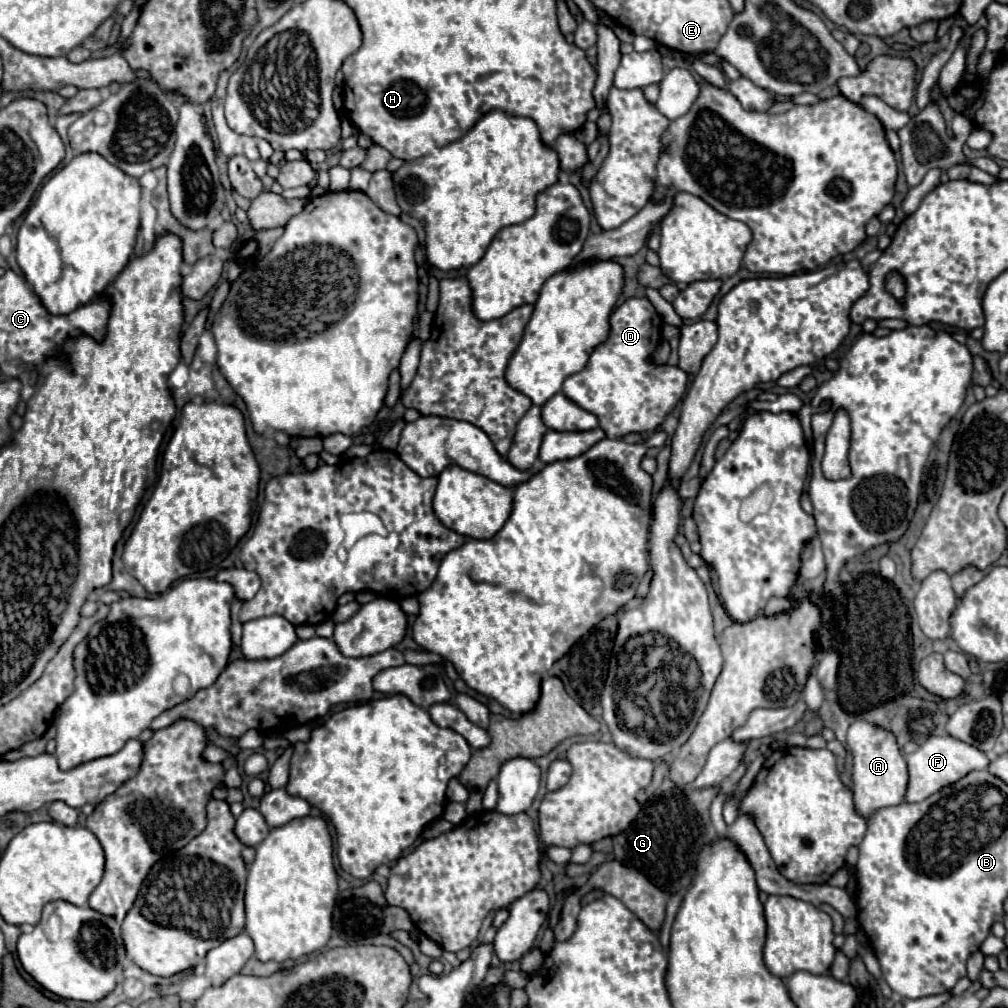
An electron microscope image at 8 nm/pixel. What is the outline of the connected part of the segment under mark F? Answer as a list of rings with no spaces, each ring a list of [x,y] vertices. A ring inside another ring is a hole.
[[[951,735],[929,737],[917,751],[905,755],[905,759],[909,765],[909,783],[907,783],[907,793],[905,793],[907,803],[923,801],[923,799],[931,797],[933,793],[937,793],[939,789],[959,781],[969,771],[987,769],[987,765],[989,765],[989,759],[983,751],[979,751],[973,745],[967,745],[967,743],[963,743]]]

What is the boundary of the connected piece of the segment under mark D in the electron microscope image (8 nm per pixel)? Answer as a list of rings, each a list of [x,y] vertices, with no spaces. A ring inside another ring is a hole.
[[[631,297],[609,317],[609,337],[599,343],[583,371],[563,383],[563,395],[599,419],[599,427],[609,439],[619,439],[631,431],[655,431],[667,413],[673,411],[687,387],[687,373],[679,367],[651,365],[647,357],[661,343],[661,315],[647,297]]]

